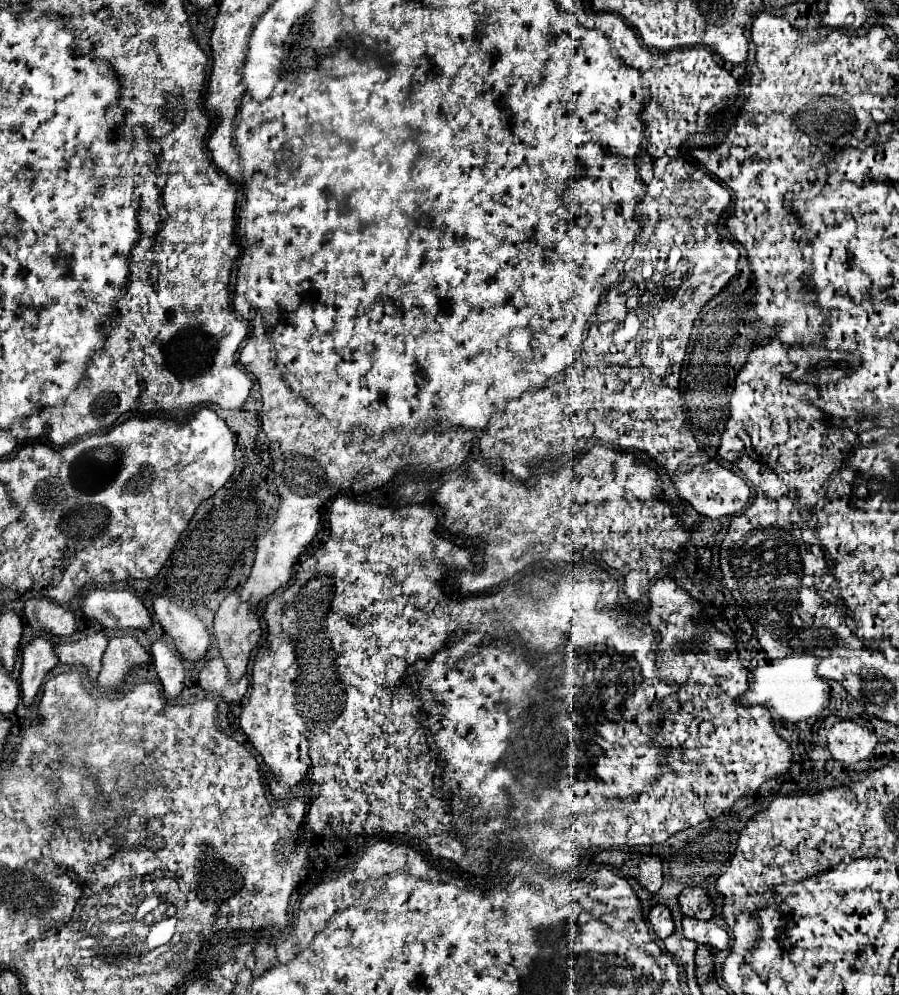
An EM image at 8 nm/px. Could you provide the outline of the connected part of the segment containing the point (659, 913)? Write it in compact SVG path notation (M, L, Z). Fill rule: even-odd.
M663 904L653 906L649 910L647 918L659 940L665 940L669 934L673 934L673 920L671 920L671 912L667 906L663 906Z

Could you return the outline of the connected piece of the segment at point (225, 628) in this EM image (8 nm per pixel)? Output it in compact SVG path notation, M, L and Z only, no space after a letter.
M227 596L217 614L215 614L215 626L213 626L213 634L217 638L217 646L219 646L219 652L221 652L221 658L227 666L227 674L229 674L229 680L231 682L239 682L245 672L247 672L247 664L249 664L249 656L251 656L251 650L259 644L261 640L261 626L255 618L255 614L249 610L249 604L243 604L239 602L239 596Z

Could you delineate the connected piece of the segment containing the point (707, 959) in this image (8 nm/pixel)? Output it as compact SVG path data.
M699 946L697 954L695 954L695 966L697 968L709 968L713 970L713 954L707 946Z

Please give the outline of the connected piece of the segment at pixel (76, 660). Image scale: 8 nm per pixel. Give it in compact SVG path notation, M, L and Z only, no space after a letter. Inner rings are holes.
M93 634L77 642L61 642L55 646L55 654L63 664L81 664L89 670L89 678L97 682L101 670L101 656L107 648L107 638L103 634Z

